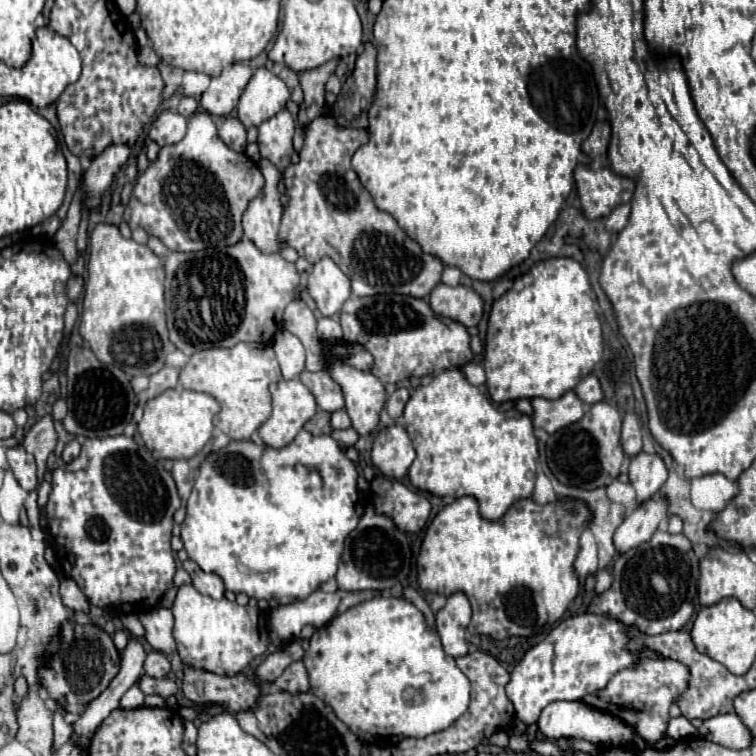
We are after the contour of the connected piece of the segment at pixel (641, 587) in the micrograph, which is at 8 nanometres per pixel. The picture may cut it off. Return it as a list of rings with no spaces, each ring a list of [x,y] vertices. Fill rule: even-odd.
[[[656,531],[648,543],[618,555],[618,559],[614,561],[612,573],[614,573],[612,587],[590,603],[590,607],[588,607],[590,613],[612,615],[626,625],[636,625],[638,629],[642,629],[642,633],[648,633],[648,635],[678,631],[690,621],[690,617],[694,613],[698,557],[694,555],[690,541],[682,533],[672,535],[668,531]],[[652,573],[658,573],[668,581],[668,585],[670,585],[668,597],[662,597],[650,589],[648,581],[650,581]],[[640,595],[646,597],[644,599],[646,605],[640,605]]]

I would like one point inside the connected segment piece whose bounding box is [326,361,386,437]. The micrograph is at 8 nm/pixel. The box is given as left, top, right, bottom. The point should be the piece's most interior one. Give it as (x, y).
(364, 394)

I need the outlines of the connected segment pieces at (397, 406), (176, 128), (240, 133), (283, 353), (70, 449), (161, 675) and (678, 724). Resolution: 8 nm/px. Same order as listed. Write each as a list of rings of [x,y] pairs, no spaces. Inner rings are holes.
[[[396,389],[396,391],[388,397],[388,401],[386,401],[386,411],[388,411],[388,415],[390,415],[392,419],[398,419],[398,417],[402,415],[408,397],[410,397],[410,395],[408,395],[408,389]]]
[[[162,111],[150,127],[150,139],[156,141],[160,147],[174,145],[184,139],[186,135],[186,117],[176,111]]]
[[[226,119],[218,131],[220,139],[234,151],[246,151],[246,129],[238,119]]]
[[[278,329],[274,335],[274,353],[280,361],[282,377],[296,379],[302,373],[302,343],[288,329]]]
[[[72,439],[72,441],[64,447],[64,451],[62,451],[62,459],[64,459],[64,463],[70,463],[70,461],[74,461],[78,455],[80,455],[80,441],[78,441],[78,439]]]
[[[150,651],[144,661],[144,673],[154,679],[166,679],[166,675],[170,673],[170,661],[166,659],[164,653]]]
[[[676,717],[670,721],[668,729],[666,729],[666,735],[680,741],[680,739],[686,739],[686,737],[698,737],[698,729],[686,719],[686,717]]]

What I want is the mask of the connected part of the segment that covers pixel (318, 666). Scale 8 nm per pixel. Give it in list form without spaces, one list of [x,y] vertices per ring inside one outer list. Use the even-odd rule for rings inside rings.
[[[374,597],[370,601],[364,601],[364,603],[356,605],[356,607],[346,609],[342,615],[336,615],[326,627],[314,631],[314,635],[310,639],[310,649],[304,653],[302,661],[304,661],[304,665],[308,669],[308,675],[310,675],[310,691],[314,695],[318,695],[320,699],[324,699],[334,709],[338,719],[344,721],[366,743],[378,743],[382,747],[392,747],[392,743],[398,743],[400,739],[406,739],[406,737],[428,737],[432,733],[438,733],[438,731],[450,727],[460,715],[464,715],[464,711],[468,709],[468,703],[470,703],[470,681],[468,681],[468,677],[456,667],[454,657],[444,653],[440,637],[436,635],[434,629],[426,627],[424,615],[406,599]]]

